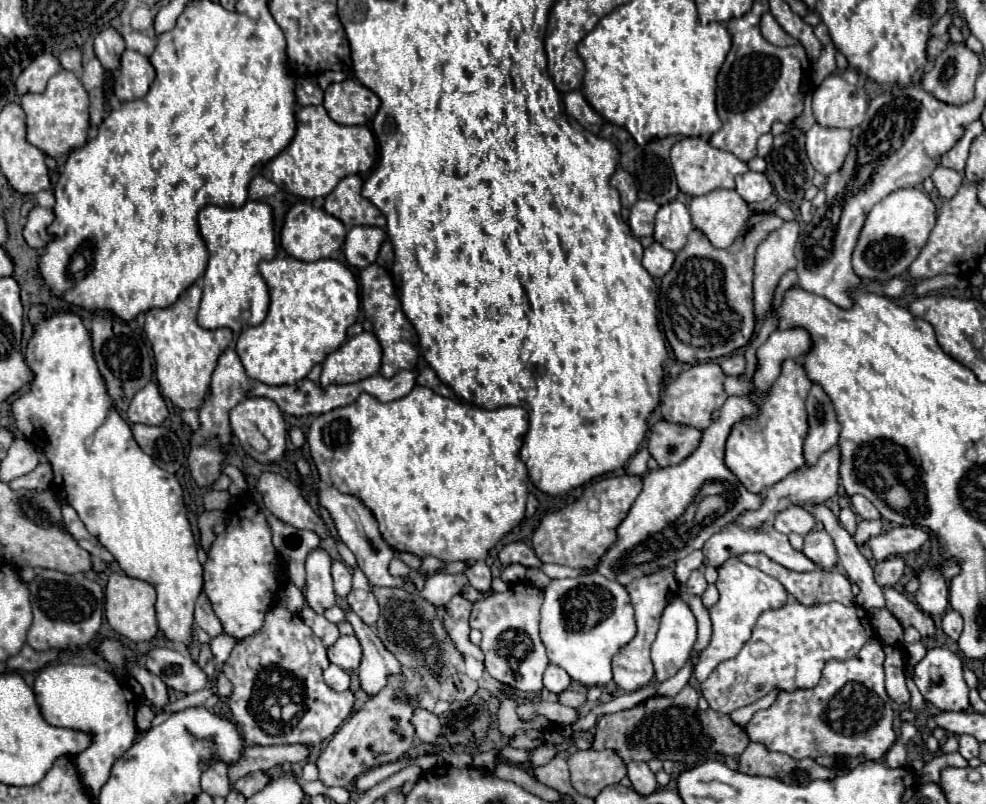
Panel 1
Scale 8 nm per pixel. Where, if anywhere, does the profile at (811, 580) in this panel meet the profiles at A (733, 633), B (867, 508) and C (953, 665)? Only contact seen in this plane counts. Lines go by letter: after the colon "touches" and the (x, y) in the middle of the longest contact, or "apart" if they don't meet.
A: touches (765, 573)
B: apart
C: apart

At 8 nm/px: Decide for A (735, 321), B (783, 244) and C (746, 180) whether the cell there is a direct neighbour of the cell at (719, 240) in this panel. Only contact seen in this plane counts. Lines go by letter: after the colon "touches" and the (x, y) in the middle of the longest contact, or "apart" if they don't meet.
A: touches (718, 246)
B: apart
C: touches (741, 196)

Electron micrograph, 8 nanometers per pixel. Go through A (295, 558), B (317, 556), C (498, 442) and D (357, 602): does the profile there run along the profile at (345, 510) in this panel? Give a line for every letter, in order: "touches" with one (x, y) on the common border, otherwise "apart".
A: apart
B: apart
C: touches (367, 508)
D: touches (365, 577)

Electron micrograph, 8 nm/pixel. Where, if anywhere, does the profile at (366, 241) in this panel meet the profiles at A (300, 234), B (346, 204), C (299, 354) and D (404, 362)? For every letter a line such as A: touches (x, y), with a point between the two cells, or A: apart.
A: touches (344, 240)
B: touches (366, 225)
C: touches (349, 265)
D: touches (366, 266)

